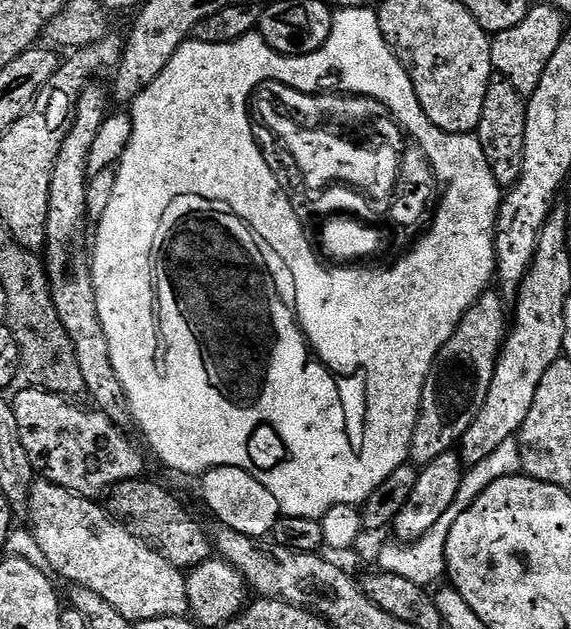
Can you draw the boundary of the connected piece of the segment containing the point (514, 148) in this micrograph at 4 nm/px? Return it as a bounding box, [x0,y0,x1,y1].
[477,76,527,187]

